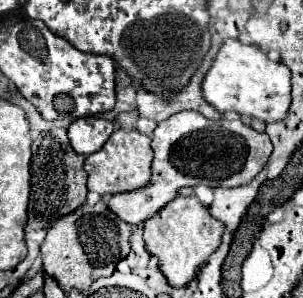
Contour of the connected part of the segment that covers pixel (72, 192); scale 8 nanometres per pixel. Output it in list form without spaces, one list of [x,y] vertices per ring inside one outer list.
[[[33,143],[31,159],[31,203],[29,223],[31,229],[47,229],[51,223],[73,213],[85,203],[87,175],[83,171],[83,155],[77,155],[69,143]]]

